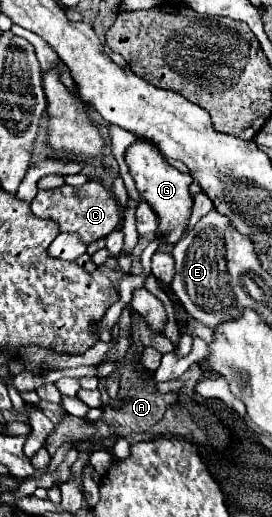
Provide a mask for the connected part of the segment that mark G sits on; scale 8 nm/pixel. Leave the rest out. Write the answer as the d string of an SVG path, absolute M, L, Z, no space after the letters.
M138 138L134 144L130 144L124 158L136 182L138 192L160 218L160 228L156 234L160 234L168 244L178 242L186 230L190 208L192 208L192 196L188 194L188 186L192 184L192 178L188 174L178 172L172 164L168 164L162 152L152 142L146 142L144 138Z

